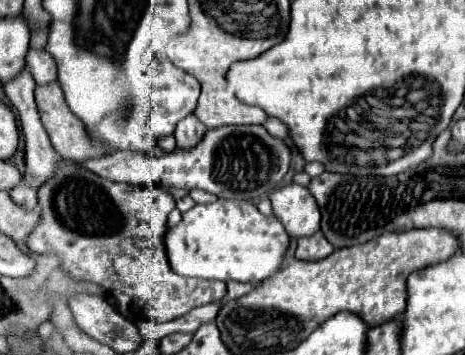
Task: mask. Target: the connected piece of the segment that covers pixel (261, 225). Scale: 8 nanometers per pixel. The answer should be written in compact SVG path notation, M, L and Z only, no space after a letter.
M219 198L213 204L197 204L189 212L185 212L177 226L167 228L163 244L165 244L165 254L171 264L171 270L179 276L203 278L203 280L223 280L223 282L237 280L237 282L259 284L261 280L273 276L279 270L279 266L283 262L283 254L289 246L289 236L275 216L263 216L257 210L257 206L253 206L251 202Z

